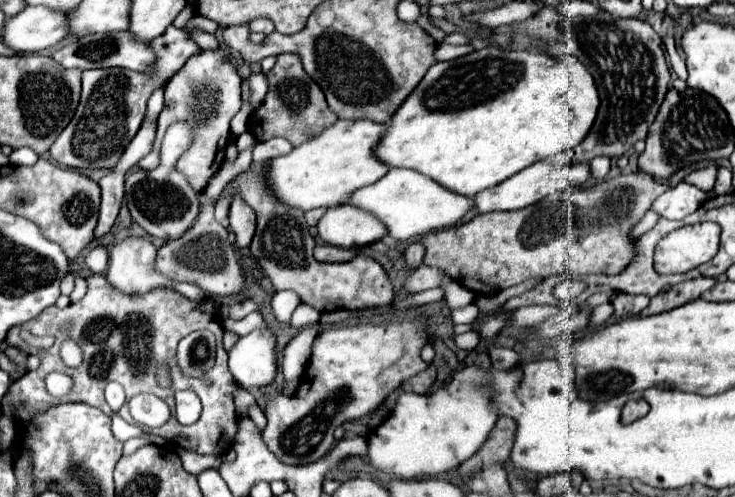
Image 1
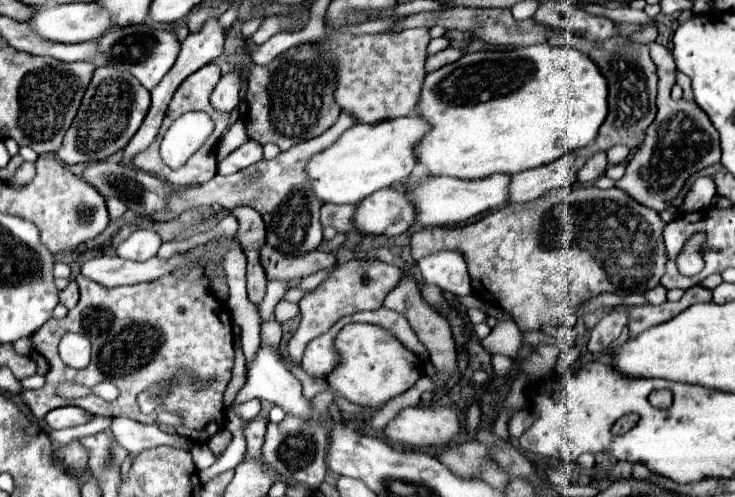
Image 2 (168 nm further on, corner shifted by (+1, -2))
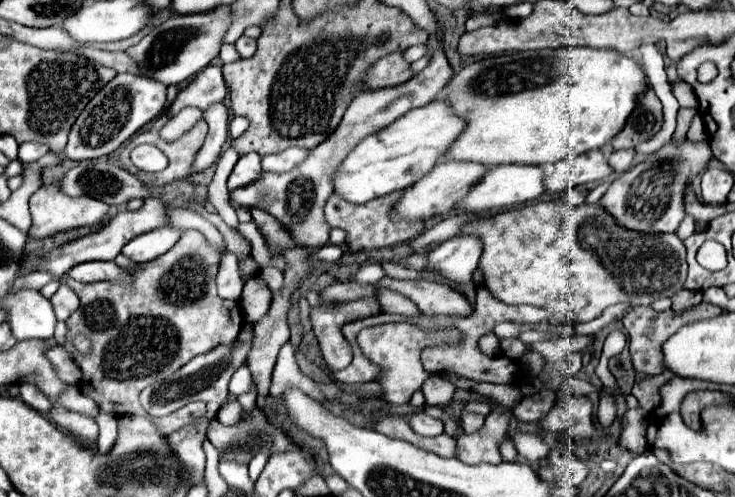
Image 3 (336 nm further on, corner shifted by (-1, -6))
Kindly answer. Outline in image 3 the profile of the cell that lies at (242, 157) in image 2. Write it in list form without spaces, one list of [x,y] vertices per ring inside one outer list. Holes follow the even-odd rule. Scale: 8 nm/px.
[[[257,153],[243,155],[229,175],[229,189],[239,189],[255,183],[261,177],[261,157]]]

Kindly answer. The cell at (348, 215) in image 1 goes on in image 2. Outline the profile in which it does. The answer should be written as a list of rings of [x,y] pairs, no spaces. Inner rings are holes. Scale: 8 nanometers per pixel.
[[[395,185],[365,197],[355,207],[353,227],[361,235],[395,237],[405,233],[415,221],[415,209],[405,193],[405,185]]]

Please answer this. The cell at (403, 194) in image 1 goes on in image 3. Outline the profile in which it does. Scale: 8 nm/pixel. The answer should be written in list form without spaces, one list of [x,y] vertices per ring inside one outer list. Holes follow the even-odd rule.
[[[497,165],[487,171],[487,175],[469,191],[469,195],[459,203],[459,209],[471,213],[507,209],[519,203],[533,201],[545,193],[543,167],[539,165]]]

